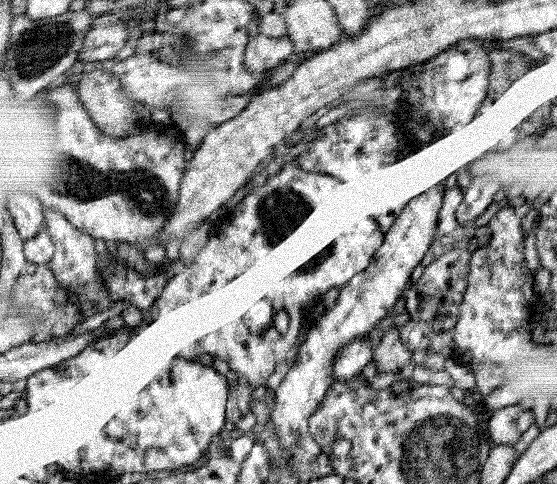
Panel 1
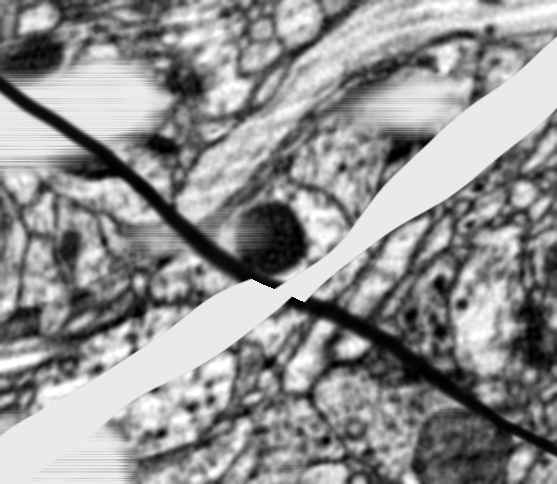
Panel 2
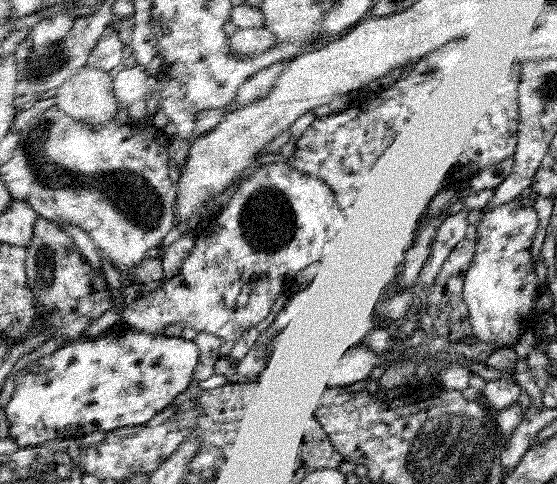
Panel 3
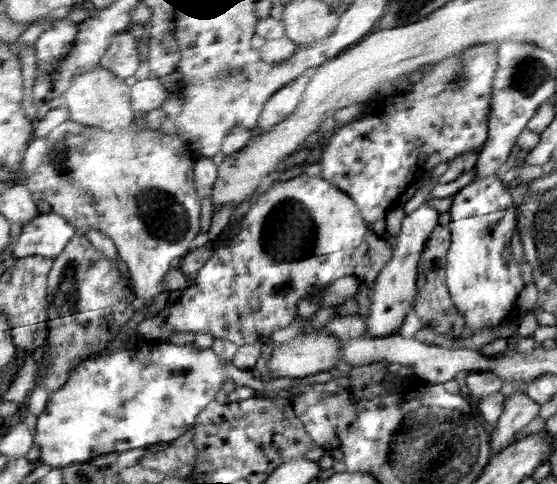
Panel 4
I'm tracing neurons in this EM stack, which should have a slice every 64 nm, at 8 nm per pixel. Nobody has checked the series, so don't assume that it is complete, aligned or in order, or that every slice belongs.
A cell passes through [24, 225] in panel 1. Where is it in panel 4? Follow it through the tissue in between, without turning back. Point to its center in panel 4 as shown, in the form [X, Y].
[18, 205]

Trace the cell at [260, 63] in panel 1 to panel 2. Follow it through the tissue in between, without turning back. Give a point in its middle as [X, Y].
[256, 58]

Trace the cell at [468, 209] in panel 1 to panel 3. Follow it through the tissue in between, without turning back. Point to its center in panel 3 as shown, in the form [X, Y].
[548, 89]

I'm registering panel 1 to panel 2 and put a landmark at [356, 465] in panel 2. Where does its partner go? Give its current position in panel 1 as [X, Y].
[343, 481]

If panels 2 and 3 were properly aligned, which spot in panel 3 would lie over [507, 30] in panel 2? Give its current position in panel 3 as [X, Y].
[547, 56]

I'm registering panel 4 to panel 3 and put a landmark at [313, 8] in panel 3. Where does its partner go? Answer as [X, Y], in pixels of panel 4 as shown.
[330, 17]

